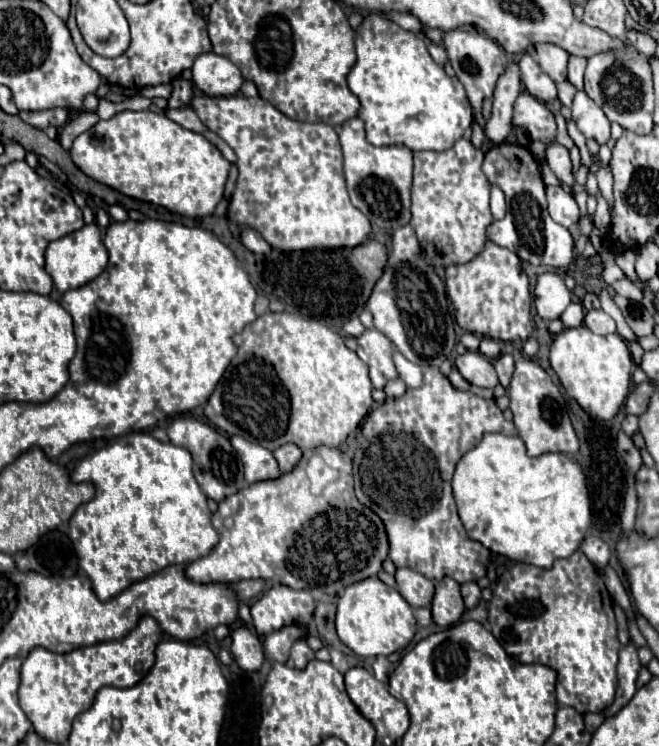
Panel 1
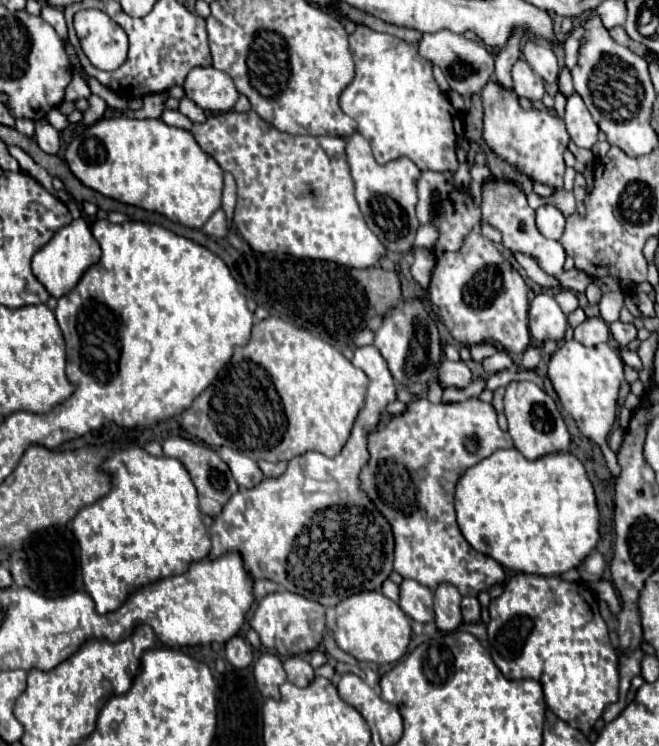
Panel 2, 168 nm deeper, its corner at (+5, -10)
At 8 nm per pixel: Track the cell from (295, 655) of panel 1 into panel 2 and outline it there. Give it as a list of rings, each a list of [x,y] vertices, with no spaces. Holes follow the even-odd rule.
[[[291,656],[283,662],[285,672],[287,672],[287,680],[299,688],[307,688],[313,680],[315,680],[315,672],[311,668],[311,664],[299,656]]]

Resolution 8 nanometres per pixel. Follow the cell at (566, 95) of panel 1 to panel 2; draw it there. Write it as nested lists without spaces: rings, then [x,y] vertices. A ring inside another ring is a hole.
[[[563,68],[563,70],[559,72],[559,90],[561,90],[565,96],[573,94],[573,82],[571,82],[571,74],[569,74],[567,68]]]

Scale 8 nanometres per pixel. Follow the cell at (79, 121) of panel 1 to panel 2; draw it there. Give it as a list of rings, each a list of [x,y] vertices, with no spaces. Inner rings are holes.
[[[89,96],[89,108],[83,112],[83,116],[89,116],[89,124],[93,124],[93,122],[97,122],[97,120],[103,118],[105,110],[107,110],[107,104],[105,104],[103,98]]]

